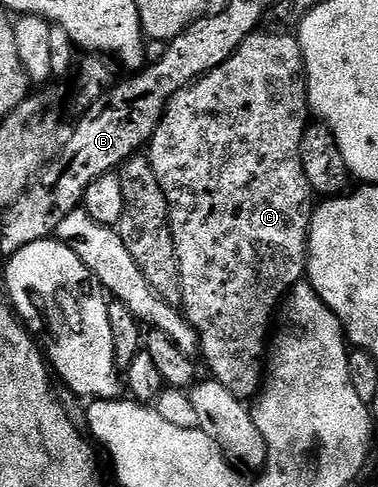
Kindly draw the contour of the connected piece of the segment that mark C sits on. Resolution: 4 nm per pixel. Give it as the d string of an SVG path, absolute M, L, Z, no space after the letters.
M255 31L251 37L244 43L240 43L240 47L236 52L223 63L220 67L213 69L211 73L201 77L199 81L191 83L187 89L182 89L175 97L171 98L166 113L162 117L162 122L156 127L154 137L150 140L148 146L148 166L154 172L155 182L161 187L166 196L167 203L170 204L170 229L174 232L174 245L178 255L178 269L182 275L182 291L180 294L181 300L186 300L184 306L185 318L190 322L191 327L198 332L200 353L201 356L206 356L206 365L210 368L209 376L213 380L219 381L228 391L232 391L232 395L236 395L241 401L249 402L251 399L257 398L264 380L264 362L268 357L268 338L271 336L272 328L270 329L270 320L275 320L276 314L279 312L280 306L285 302L289 292L303 280L308 273L308 254L310 251L310 224L314 218L314 210L316 208L316 194L312 186L310 186L310 176L306 174L306 164L302 161L302 142L306 139L306 126L312 117L310 101L306 98L306 61L302 57L302 48L298 42L297 36L290 31L282 31L286 33L262 33L263 31Z

